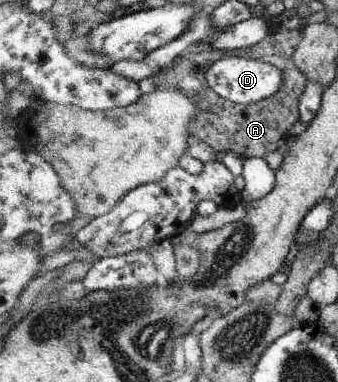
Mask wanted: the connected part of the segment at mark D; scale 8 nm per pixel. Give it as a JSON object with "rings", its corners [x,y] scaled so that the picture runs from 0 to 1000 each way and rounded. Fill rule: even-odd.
{"rings":[[[680,141],[615,188],[615,212],[642,243],[672,262],[698,272],[743,275],[817,246],[840,220],[840,188],[793,162],[740,152],[713,157],[692,141]]]}

